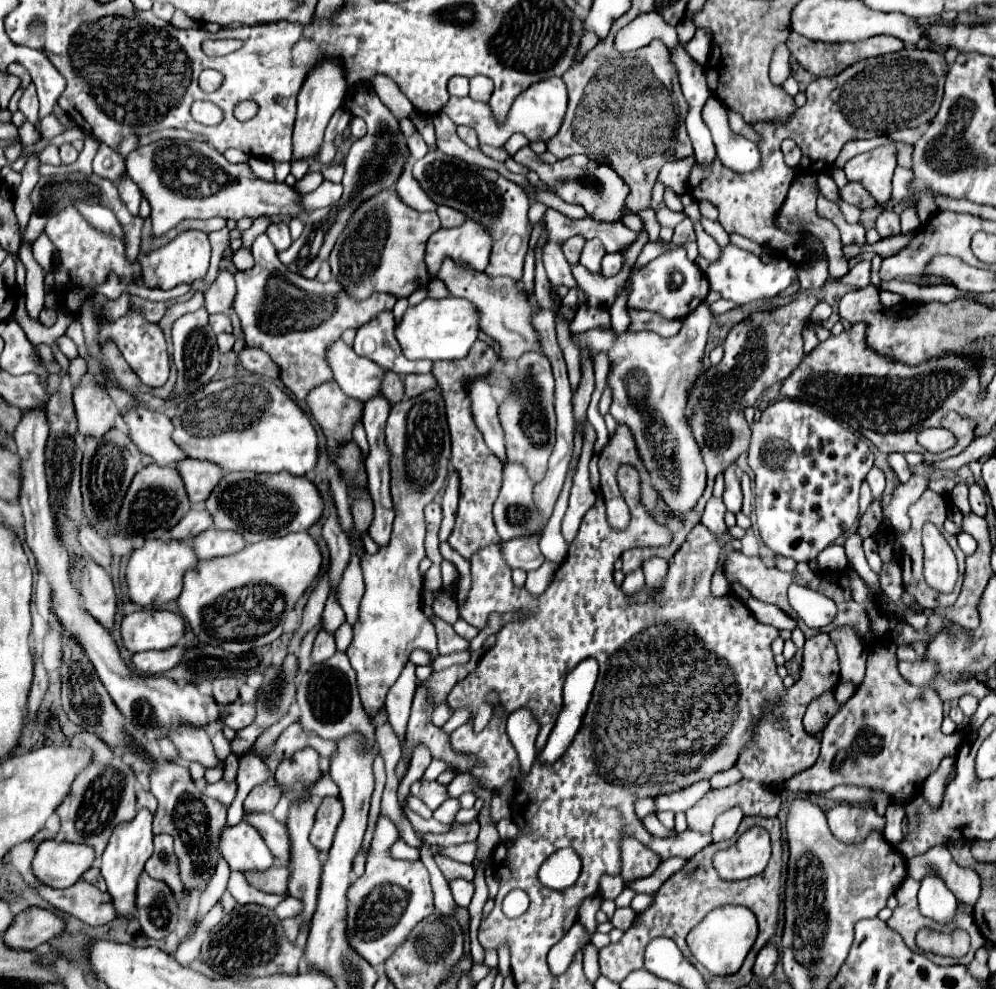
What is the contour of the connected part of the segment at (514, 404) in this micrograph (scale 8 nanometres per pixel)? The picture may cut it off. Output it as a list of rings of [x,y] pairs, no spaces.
[[[524,353],[518,359],[518,369],[522,371],[522,377],[512,379],[514,393],[500,403],[498,417],[506,439],[506,459],[526,465],[534,483],[538,483],[546,475],[548,457],[554,449],[554,439],[556,439],[554,437],[554,425],[556,425],[554,377],[552,377],[550,361],[540,353]]]

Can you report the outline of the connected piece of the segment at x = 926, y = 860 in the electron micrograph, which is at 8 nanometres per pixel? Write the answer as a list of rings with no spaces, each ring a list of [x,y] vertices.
[[[936,845],[928,853],[920,857],[912,857],[908,861],[908,875],[914,877],[916,881],[922,881],[928,865],[936,867],[936,873],[944,879],[944,883],[956,895],[958,901],[964,901],[972,909],[976,907],[976,901],[980,897],[980,877],[978,873],[974,873],[974,869],[958,867],[950,857],[946,845]]]

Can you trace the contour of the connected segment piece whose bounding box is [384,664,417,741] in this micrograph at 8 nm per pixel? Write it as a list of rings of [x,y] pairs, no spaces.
[[[406,664],[400,674],[400,679],[390,687],[390,693],[386,695],[386,703],[384,703],[384,709],[388,713],[388,721],[394,727],[400,741],[406,731],[410,705],[412,705],[412,697],[414,697],[414,691],[417,687],[415,670],[416,665]]]

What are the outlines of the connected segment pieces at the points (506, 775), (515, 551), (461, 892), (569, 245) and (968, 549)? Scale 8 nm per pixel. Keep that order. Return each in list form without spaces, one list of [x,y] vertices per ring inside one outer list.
[[[492,717],[490,725],[486,725],[486,729],[480,735],[474,735],[472,731],[472,723],[468,721],[466,725],[458,727],[456,731],[452,731],[452,745],[454,749],[458,749],[460,753],[474,753],[480,759],[480,765],[472,769],[472,773],[476,777],[482,777],[482,781],[486,781],[486,785],[490,785],[492,791],[496,791],[498,787],[502,787],[508,779],[518,779],[520,771],[518,771],[518,763],[516,763],[516,751],[506,735],[506,719],[498,719]]]
[[[528,537],[528,539],[514,539],[502,543],[502,551],[506,557],[506,563],[512,569],[524,569],[524,571],[534,571],[540,569],[544,563],[544,555],[538,549],[538,537]]]
[[[464,879],[450,881],[448,885],[450,885],[450,889],[452,889],[454,901],[456,901],[460,907],[468,907],[470,901],[472,901],[472,895],[474,895],[474,885],[472,885],[470,881],[464,881]]]
[[[570,237],[570,239],[566,239],[562,243],[562,253],[568,259],[568,263],[576,263],[578,261],[580,251],[582,251],[582,245],[584,245],[584,239],[582,237]]]
[[[960,533],[958,535],[958,547],[966,553],[966,555],[972,555],[976,551],[976,541],[974,537],[970,537],[968,533]]]

